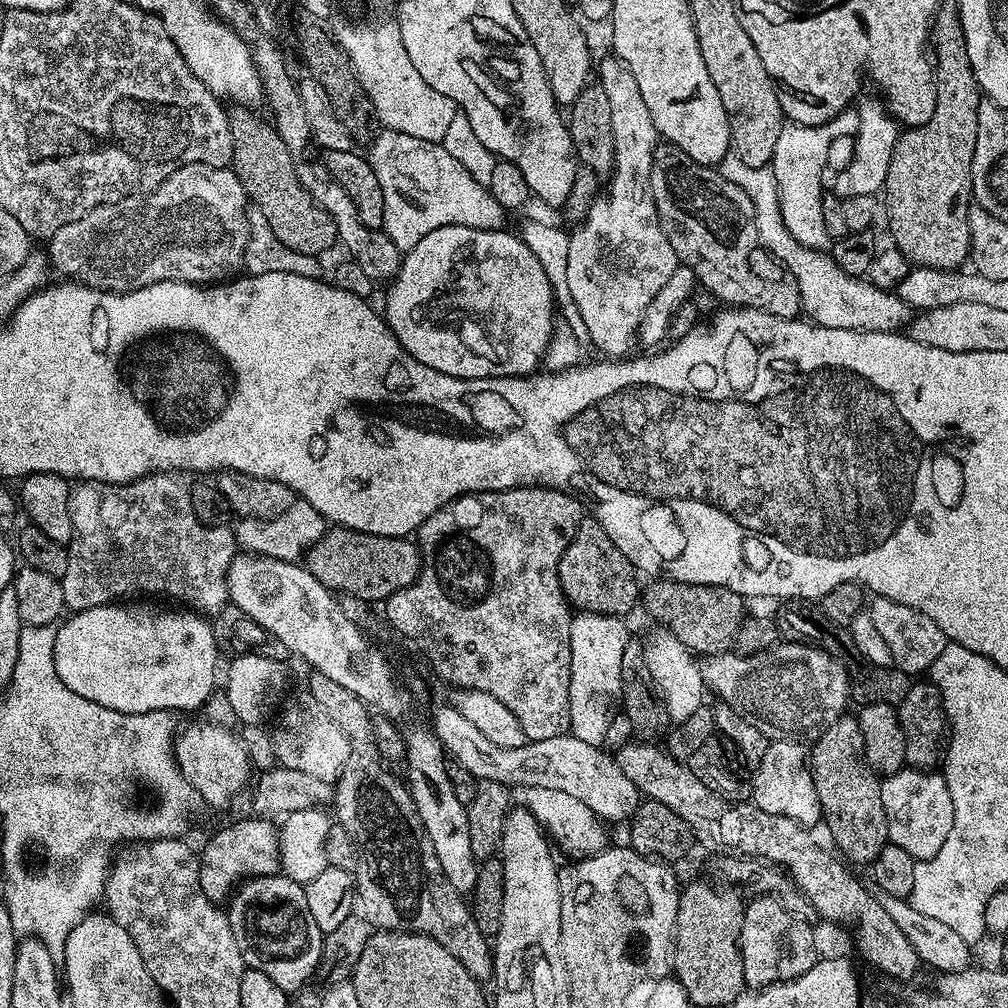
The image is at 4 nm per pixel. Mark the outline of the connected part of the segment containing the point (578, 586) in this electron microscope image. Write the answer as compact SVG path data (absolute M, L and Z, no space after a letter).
M590 514L581 519L570 546L566 546L558 562L558 578L565 598L577 613L593 612L624 618L635 604L637 607L642 596L641 577L630 558L610 542L610 534L606 534Z

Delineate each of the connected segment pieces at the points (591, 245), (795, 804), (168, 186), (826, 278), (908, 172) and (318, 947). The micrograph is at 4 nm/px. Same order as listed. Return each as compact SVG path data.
M612 54L601 64L599 61L598 82L610 101L616 165L607 181L608 196L597 195L582 223L571 229L567 285L586 322L591 347L604 352L600 354L605 357L624 358L632 347L637 347L640 323L644 321L646 310L654 294L670 282L670 274L674 274L678 261L654 206L650 174L656 158L658 133L638 90L638 82L634 82L634 74Z
M794 740L771 741L762 762L755 765L751 778L751 803L766 810L766 814L782 814L782 818L794 818L794 822L805 826L821 823L818 790L814 786L810 756L803 743Z
M184 164L154 191L92 208L70 226L62 226L52 233L46 250L51 267L64 275L61 277L107 292L133 292L167 280L211 286L233 279L243 269L249 207L248 195L231 167Z
M729 154L724 157L718 170L727 180L742 186L750 202L754 202L754 218L760 241L787 272L794 274L803 315L811 323L822 328L841 328L855 332L900 332L909 323L909 306L902 302L895 291L879 288L867 279L846 274L832 261L831 255L814 248L803 248L788 233L780 213L780 191L768 168L746 166L736 155Z
M952 2L941 3L932 21L930 52L934 57L936 101L930 122L917 128L901 131L890 154L890 170L886 170L886 182L882 189L882 212L888 215L888 228L892 231L891 243L899 248L913 265L937 268L950 272L961 267L969 259L970 222L968 209L973 207L972 159L974 142L978 138L978 110L982 93L970 66L970 54L966 54L966 38L962 34L960 13Z
M254 876L245 880L233 891L226 904L228 921L234 930L234 938L238 942L238 950L242 954L245 965L262 970L277 986L289 994L301 991L304 983L311 981L322 958L322 946L326 933L318 930L318 922L310 914L310 905L306 902L304 885L294 882L288 876Z

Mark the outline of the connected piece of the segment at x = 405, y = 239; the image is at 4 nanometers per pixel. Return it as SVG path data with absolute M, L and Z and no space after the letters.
M411 134L402 137L404 145L400 148L400 156L393 160L372 160L374 174L378 174L378 186L382 186L382 202L384 203L384 227L387 234L398 246L401 254L409 252L430 230L438 230L442 226L470 226L478 230L500 230L505 227L506 209L493 198L491 192L483 184L479 184L470 171L458 162L457 158L447 153L444 145L434 140L414 138Z

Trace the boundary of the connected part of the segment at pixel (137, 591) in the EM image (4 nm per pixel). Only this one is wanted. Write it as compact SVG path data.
M154 472L150 476L143 476L141 480L135 480L129 484L107 484L106 482L94 482L93 480L85 480L77 483L70 492L70 518L74 522L74 534L72 535L72 543L67 545L68 550L68 565L66 566L66 574L59 577L60 585L62 586L62 594L64 595L64 607L69 613L80 611L88 611L92 607L106 607L115 605L117 602L123 601L125 598L140 598L144 596L169 596L177 605L183 606L185 609L191 610L197 614L215 614L222 611L230 602L228 599L228 571L230 570L230 562L238 555L238 545L236 543L236 534L231 527L208 527L199 521L195 516L194 506L191 505L191 490L187 483L184 484L185 477L174 472Z

